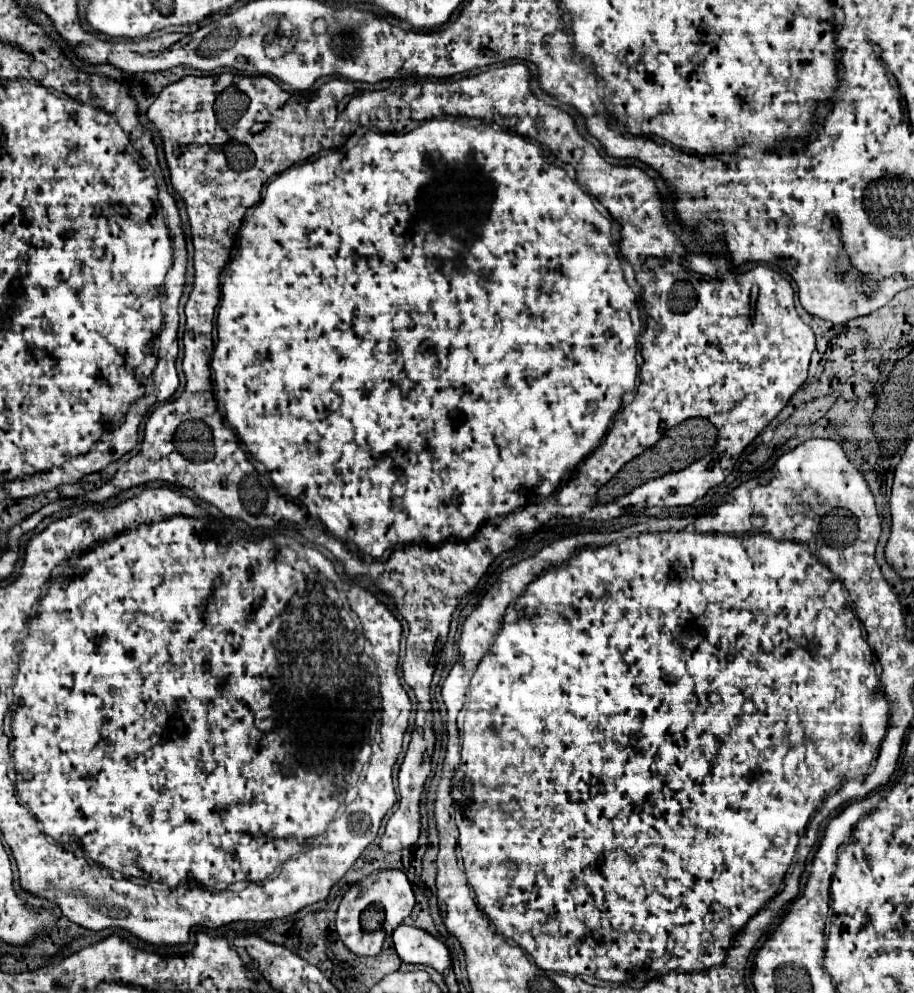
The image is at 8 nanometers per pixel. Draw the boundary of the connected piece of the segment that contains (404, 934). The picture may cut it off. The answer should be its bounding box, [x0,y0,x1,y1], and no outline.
[393,924,451,974]

